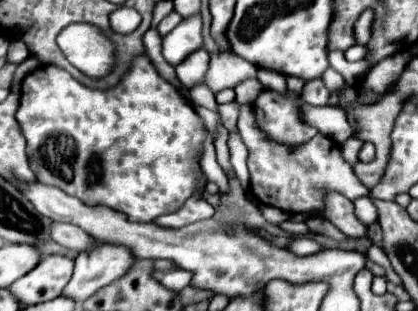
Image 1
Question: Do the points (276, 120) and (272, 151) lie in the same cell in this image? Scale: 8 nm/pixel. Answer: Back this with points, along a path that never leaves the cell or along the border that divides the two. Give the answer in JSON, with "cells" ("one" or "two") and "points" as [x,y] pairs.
{"cells":"two","points":[[253,105],[253,111],[260,128],[276,142],[296,147],[309,142],[319,133]]}

